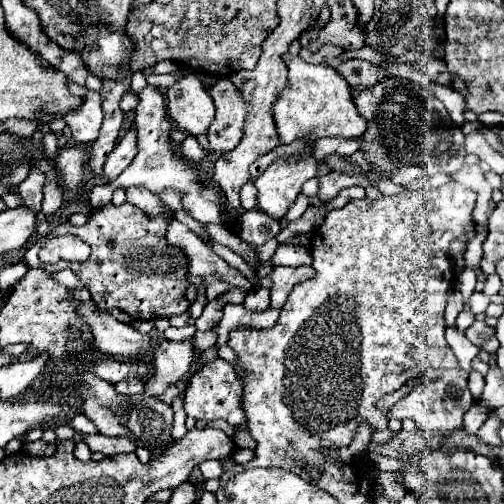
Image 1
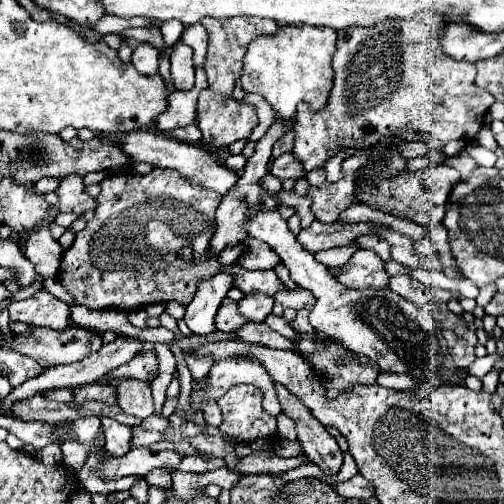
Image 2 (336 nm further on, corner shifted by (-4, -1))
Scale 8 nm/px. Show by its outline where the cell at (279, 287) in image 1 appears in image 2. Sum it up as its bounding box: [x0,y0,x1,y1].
[334,249,390,289]

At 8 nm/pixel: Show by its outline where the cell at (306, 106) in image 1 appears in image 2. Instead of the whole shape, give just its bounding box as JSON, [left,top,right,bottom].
[242,27,336,119]

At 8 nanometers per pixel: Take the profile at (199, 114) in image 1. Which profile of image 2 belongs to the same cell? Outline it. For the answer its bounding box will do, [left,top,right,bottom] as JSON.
[170,43,194,91]

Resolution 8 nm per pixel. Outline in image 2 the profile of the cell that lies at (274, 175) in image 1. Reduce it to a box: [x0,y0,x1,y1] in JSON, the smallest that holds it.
[292,11,494,173]

